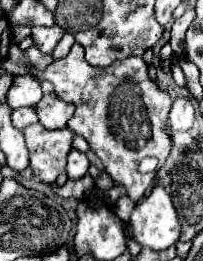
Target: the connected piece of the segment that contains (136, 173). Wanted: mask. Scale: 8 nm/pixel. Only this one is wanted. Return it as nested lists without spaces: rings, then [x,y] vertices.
[[[74,44],[66,58],[54,60],[42,72],[36,70],[36,78],[54,84],[56,94],[76,106],[68,128],[86,138],[90,150],[104,162],[106,172],[116,184],[126,188],[134,202],[142,200],[172,150],[170,136],[164,130],[172,100],[148,76],[146,62],[142,58],[126,58],[108,68],[94,68],[84,60],[84,50]]]

